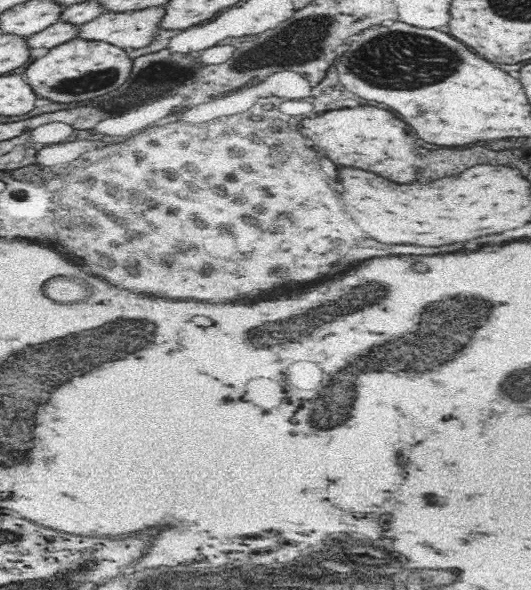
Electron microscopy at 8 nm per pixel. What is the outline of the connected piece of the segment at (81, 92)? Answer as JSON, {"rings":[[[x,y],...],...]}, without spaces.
{"rings":[[[75,37],[66,43],[52,47],[45,57],[32,60],[23,75],[37,97],[44,97],[53,103],[85,103],[96,97],[112,94],[129,79],[134,61],[129,58],[128,51],[109,42]]]}

